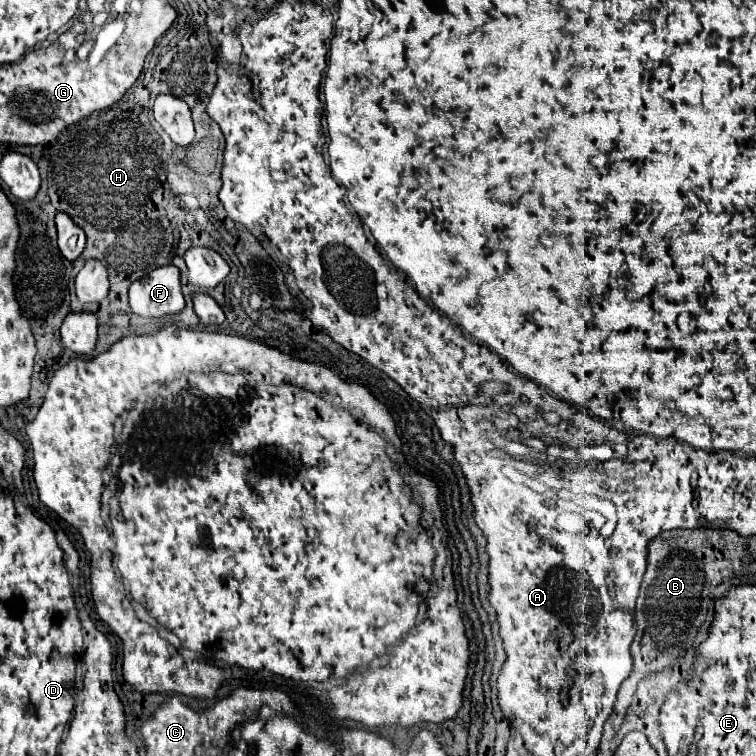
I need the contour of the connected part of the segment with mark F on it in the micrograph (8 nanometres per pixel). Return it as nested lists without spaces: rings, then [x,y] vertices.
[[[173,264],[161,266],[133,282],[129,288],[129,304],[135,314],[147,318],[181,312],[185,300],[181,294],[179,268]]]

